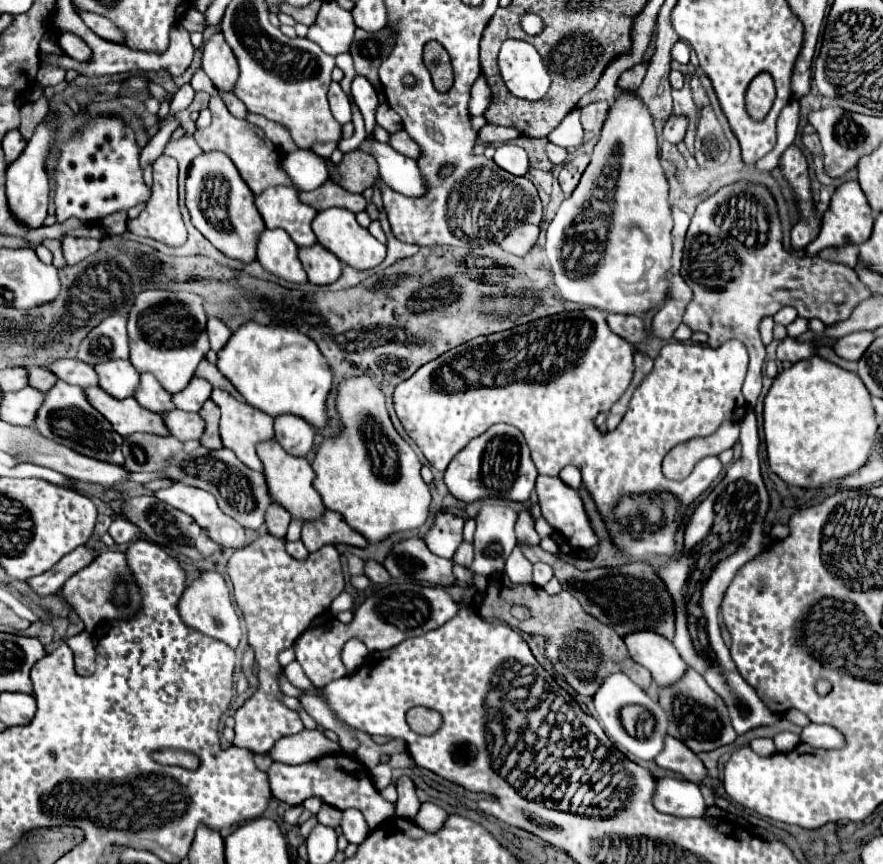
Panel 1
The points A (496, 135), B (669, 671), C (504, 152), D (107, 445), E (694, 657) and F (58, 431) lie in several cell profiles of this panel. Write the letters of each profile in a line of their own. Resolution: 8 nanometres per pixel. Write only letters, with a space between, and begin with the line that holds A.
A
B
C
D F
E

